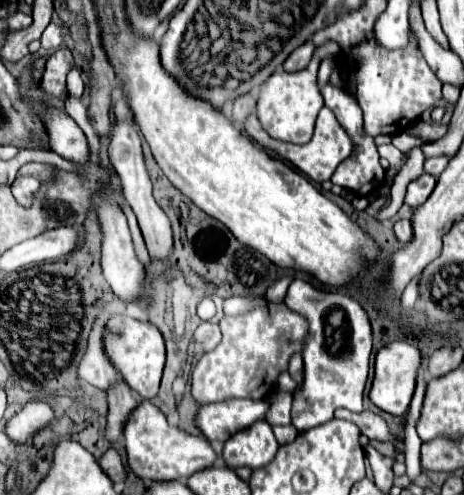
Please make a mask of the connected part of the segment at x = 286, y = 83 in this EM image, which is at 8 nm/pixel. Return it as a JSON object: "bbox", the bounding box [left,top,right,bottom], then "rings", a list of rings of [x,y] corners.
{"bbox":[257,41,340,143],"rings":[[[329,41],[315,49],[313,59],[305,69],[301,69],[297,73],[289,73],[289,71],[279,69],[259,87],[257,117],[263,125],[263,129],[271,137],[281,139],[281,141],[289,141],[289,143],[307,143],[313,137],[315,119],[323,107],[323,95],[317,85],[317,69],[319,69],[321,59],[335,58],[338,55],[340,55],[338,44]]]}

